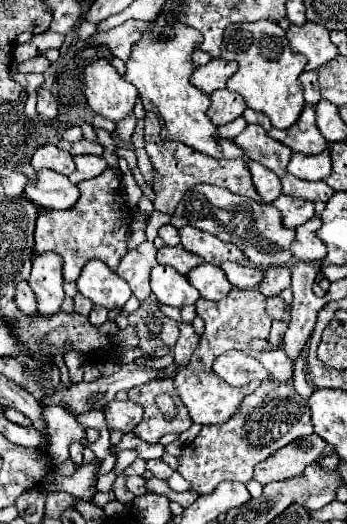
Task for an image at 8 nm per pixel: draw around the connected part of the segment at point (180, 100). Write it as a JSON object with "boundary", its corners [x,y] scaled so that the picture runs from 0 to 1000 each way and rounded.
{"boundary":[[[507,42],[496,50],[501,73],[450,73],[432,61],[415,65],[415,76],[380,92],[357,149],[398,168],[415,210],[450,214],[461,221],[461,260],[473,267],[524,271],[611,302],[697,302],[703,309],[720,309],[703,302],[703,290],[674,275],[674,267],[622,263],[622,240],[611,240],[605,225],[594,221],[605,187],[576,172],[559,172],[548,160],[548,141],[559,134],[553,99],[576,84],[576,61]]]}

